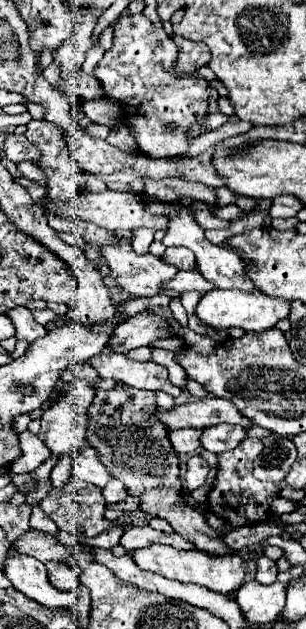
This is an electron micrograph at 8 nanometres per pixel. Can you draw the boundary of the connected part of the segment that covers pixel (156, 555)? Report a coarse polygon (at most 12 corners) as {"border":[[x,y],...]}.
{"border":[[164,544],[134,550],[142,570],[232,594],[246,576],[238,554]]}

